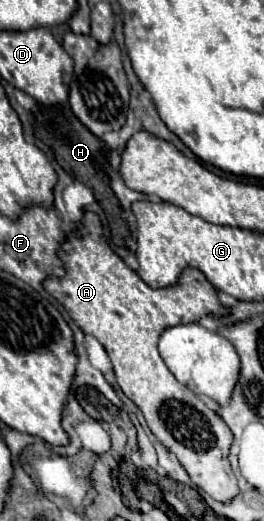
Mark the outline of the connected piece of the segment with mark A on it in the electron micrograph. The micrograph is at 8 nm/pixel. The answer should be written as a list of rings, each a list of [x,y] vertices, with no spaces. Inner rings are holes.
[[[85,213],[83,229],[71,233],[67,245],[63,245],[67,275],[63,279],[47,279],[45,289],[67,307],[69,315],[87,335],[103,345],[115,367],[119,387],[141,409],[151,433],[161,445],[175,453],[191,481],[215,501],[229,503],[239,495],[237,479],[229,465],[231,429],[213,409],[173,377],[157,353],[157,341],[165,329],[197,323],[205,315],[227,317],[229,309],[221,305],[217,289],[207,277],[193,267],[183,271],[177,285],[151,289],[101,237],[103,223],[99,215]]]

